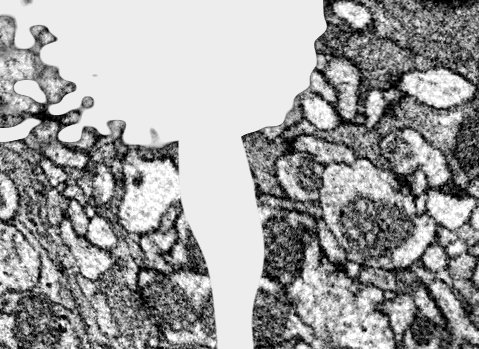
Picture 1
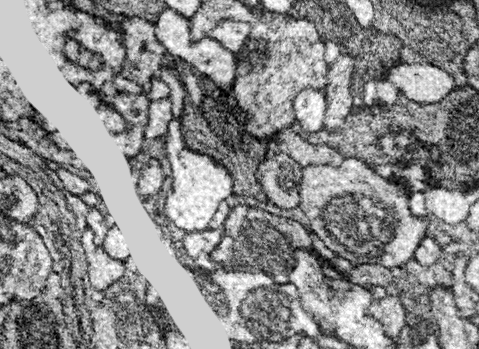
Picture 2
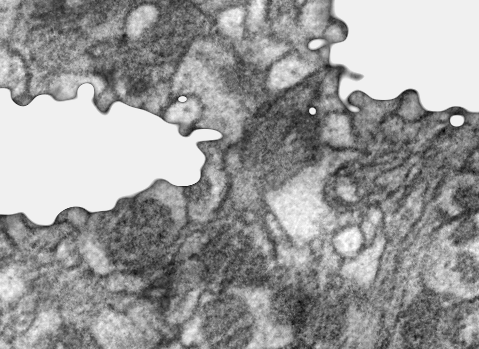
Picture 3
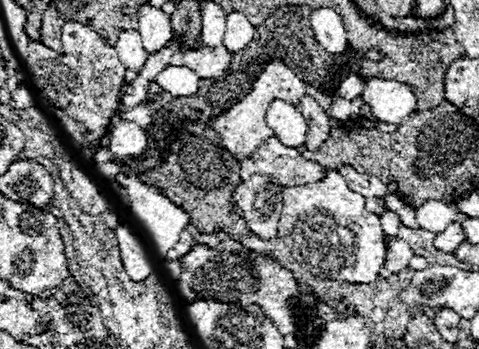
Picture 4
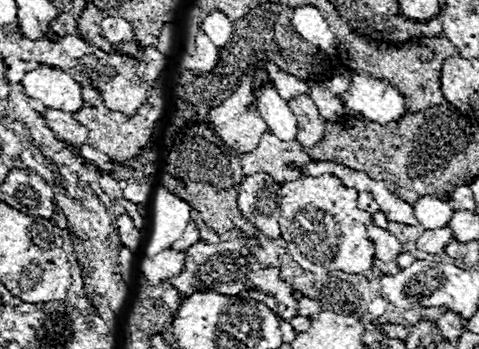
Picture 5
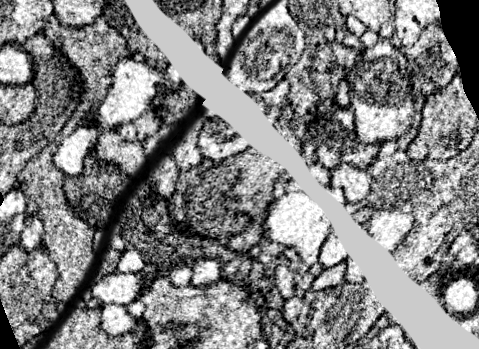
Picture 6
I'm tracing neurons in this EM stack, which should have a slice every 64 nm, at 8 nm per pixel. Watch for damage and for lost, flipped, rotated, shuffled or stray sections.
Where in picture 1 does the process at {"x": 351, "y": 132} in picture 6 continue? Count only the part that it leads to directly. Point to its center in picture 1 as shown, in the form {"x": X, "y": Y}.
{"x": 271, "y": 245}

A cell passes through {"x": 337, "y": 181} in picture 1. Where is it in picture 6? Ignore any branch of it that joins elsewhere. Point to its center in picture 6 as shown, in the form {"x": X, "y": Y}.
{"x": 259, "y": 50}

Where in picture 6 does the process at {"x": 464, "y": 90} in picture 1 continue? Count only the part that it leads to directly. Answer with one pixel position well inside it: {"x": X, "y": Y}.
{"x": 134, "y": 84}

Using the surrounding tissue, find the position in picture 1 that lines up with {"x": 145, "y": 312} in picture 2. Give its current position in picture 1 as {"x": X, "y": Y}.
{"x": 144, "y": 305}

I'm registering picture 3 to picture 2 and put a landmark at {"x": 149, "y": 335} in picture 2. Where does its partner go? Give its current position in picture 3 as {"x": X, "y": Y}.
{"x": 314, "y": 328}

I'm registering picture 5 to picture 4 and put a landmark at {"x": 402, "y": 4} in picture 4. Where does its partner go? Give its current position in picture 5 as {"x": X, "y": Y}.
{"x": 391, "y": 0}

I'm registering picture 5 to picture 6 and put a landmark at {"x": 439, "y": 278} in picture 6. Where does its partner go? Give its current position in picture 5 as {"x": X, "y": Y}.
{"x": 78, "y": 310}

